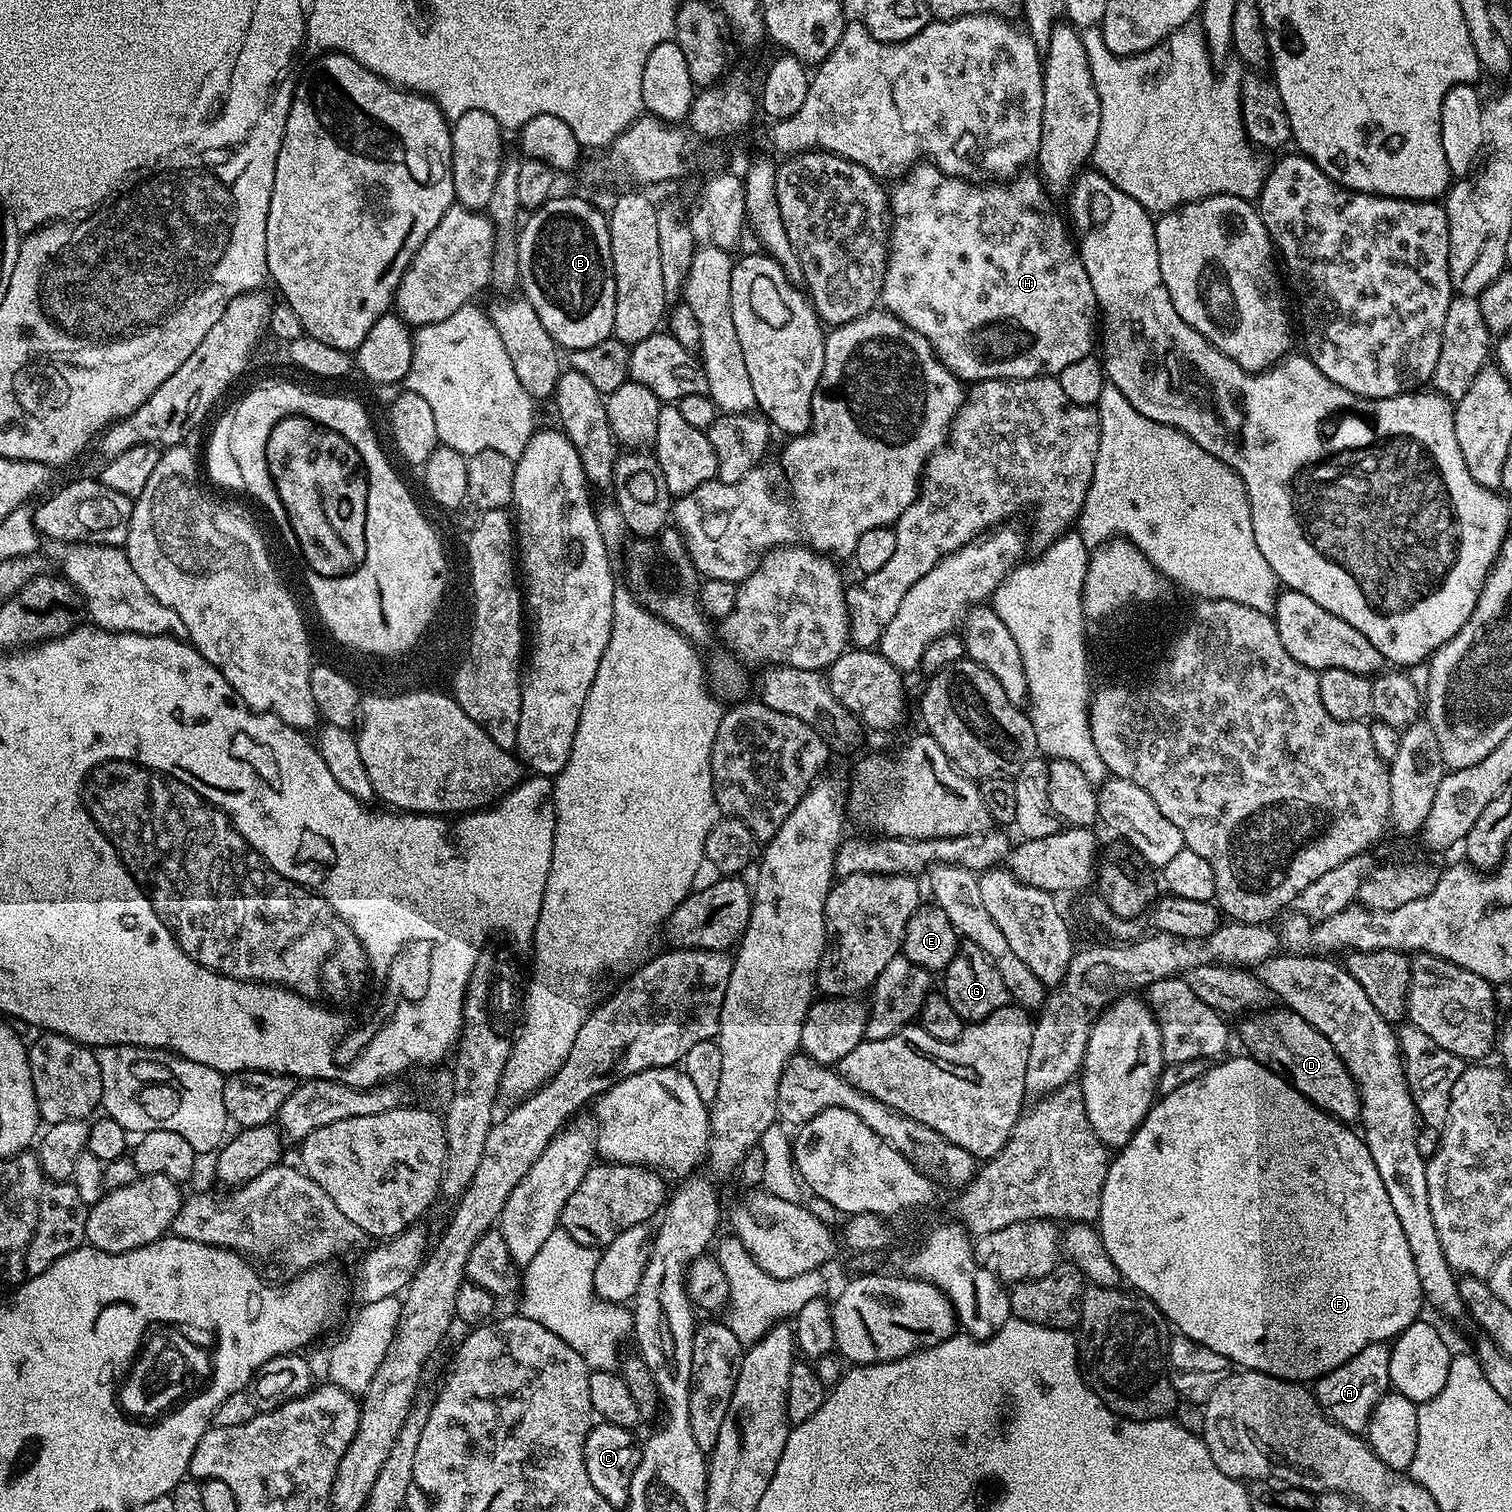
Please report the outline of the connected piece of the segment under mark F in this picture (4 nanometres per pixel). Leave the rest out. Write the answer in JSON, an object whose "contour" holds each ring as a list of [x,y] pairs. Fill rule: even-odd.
{"contour":[[[1241,1054],[1241,1056],[1234,1057],[1233,1060],[1228,1059],[1221,1059],[1219,1062],[1205,1067],[1204,1073],[1198,1078],[1194,1078],[1194,1082],[1186,1082],[1186,1086],[1178,1086],[1178,1090],[1170,1090],[1163,1093],[1153,1103],[1152,1109],[1141,1122],[1140,1129],[1132,1135],[1127,1146],[1119,1149],[1111,1157],[1108,1173],[1106,1174],[1106,1182],[1102,1186],[1102,1206],[1100,1207],[1100,1219],[1098,1221],[1100,1240],[1104,1244],[1106,1254],[1112,1259],[1116,1269],[1120,1271],[1121,1277],[1125,1281],[1129,1280],[1133,1284],[1129,1285],[1145,1300],[1150,1300],[1152,1305],[1163,1314],[1165,1321],[1173,1329],[1176,1327],[1179,1335],[1190,1338],[1194,1342],[1214,1350],[1214,1354],[1222,1354],[1229,1362],[1239,1366],[1241,1369],[1270,1374],[1271,1376],[1276,1376],[1279,1380],[1315,1382],[1330,1370],[1342,1366],[1342,1362],[1350,1362],[1350,1358],[1354,1358],[1354,1354],[1358,1354],[1358,1350],[1366,1350],[1366,1346],[1371,1344],[1382,1344],[1391,1341],[1412,1323],[1421,1319],[1420,1308],[1423,1309],[1425,1303],[1422,1286],[1418,1282],[1418,1270],[1414,1270],[1414,1254],[1410,1254],[1410,1245],[1406,1243],[1406,1234],[1402,1230],[1402,1225],[1398,1222],[1398,1218],[1394,1215],[1394,1206],[1390,1203],[1390,1198],[1386,1194],[1386,1186],[1382,1186],[1382,1177],[1378,1174],[1378,1166],[1374,1166],[1374,1158],[1370,1158],[1370,1150],[1366,1146],[1363,1135],[1359,1131],[1351,1132],[1348,1129],[1351,1127],[1347,1123],[1341,1122],[1336,1117],[1329,1116],[1328,1113],[1320,1108],[1314,1107],[1301,1092],[1294,1090],[1294,1086],[1287,1084],[1281,1076],[1274,1074],[1266,1066],[1262,1066],[1258,1061],[1252,1059],[1251,1056]]]}

